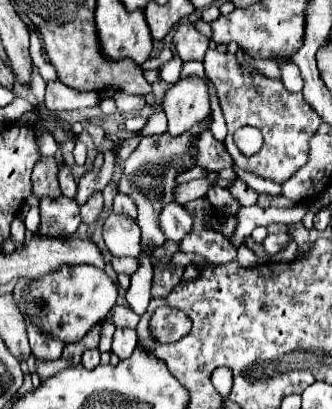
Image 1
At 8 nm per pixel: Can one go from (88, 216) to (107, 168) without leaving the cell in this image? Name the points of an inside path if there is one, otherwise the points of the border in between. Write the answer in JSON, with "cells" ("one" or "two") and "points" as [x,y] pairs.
{"cells":"two","points":[[80,205],[85,204],[88,201],[88,198],[92,197],[92,194],[102,191]]}

